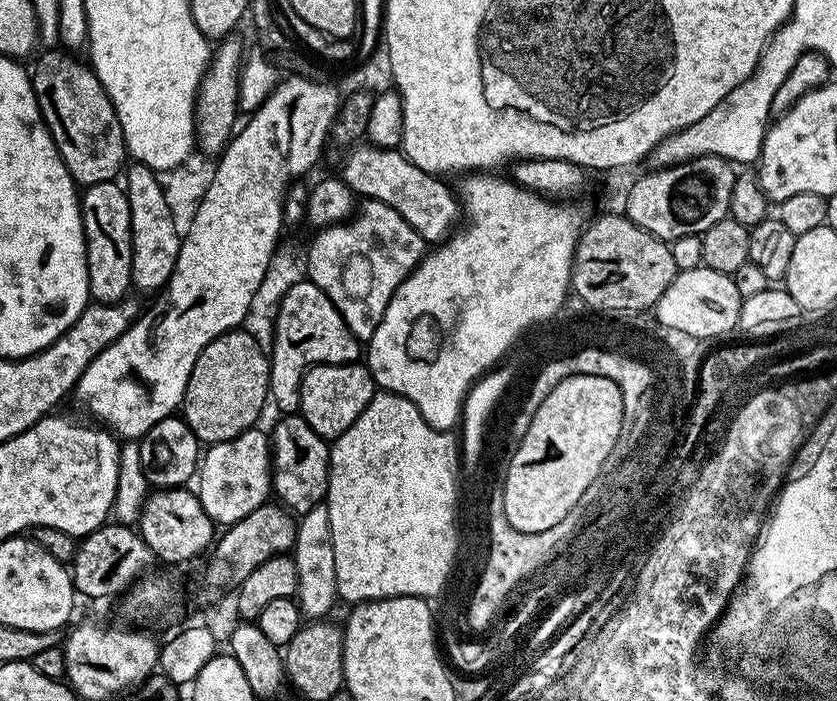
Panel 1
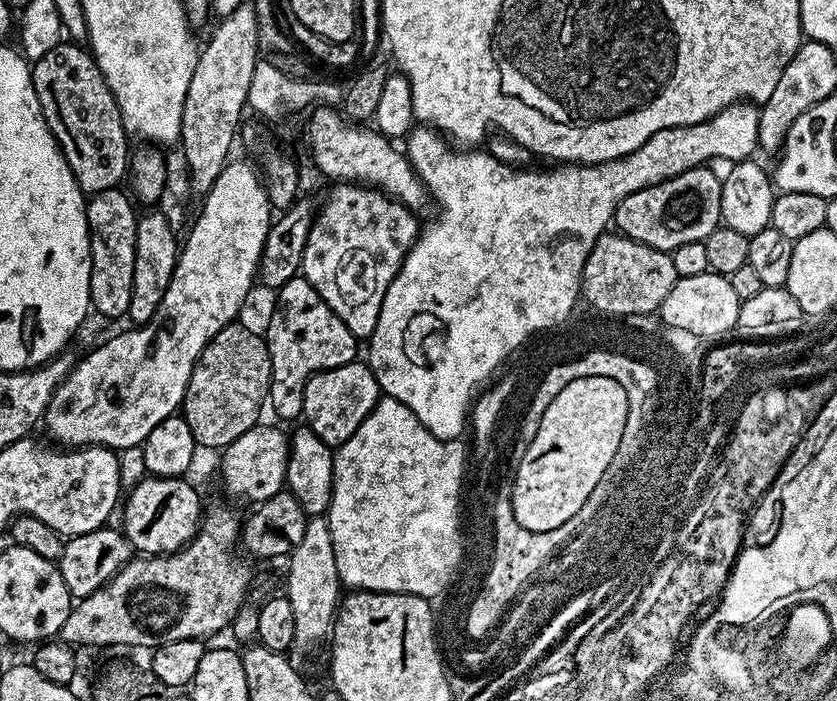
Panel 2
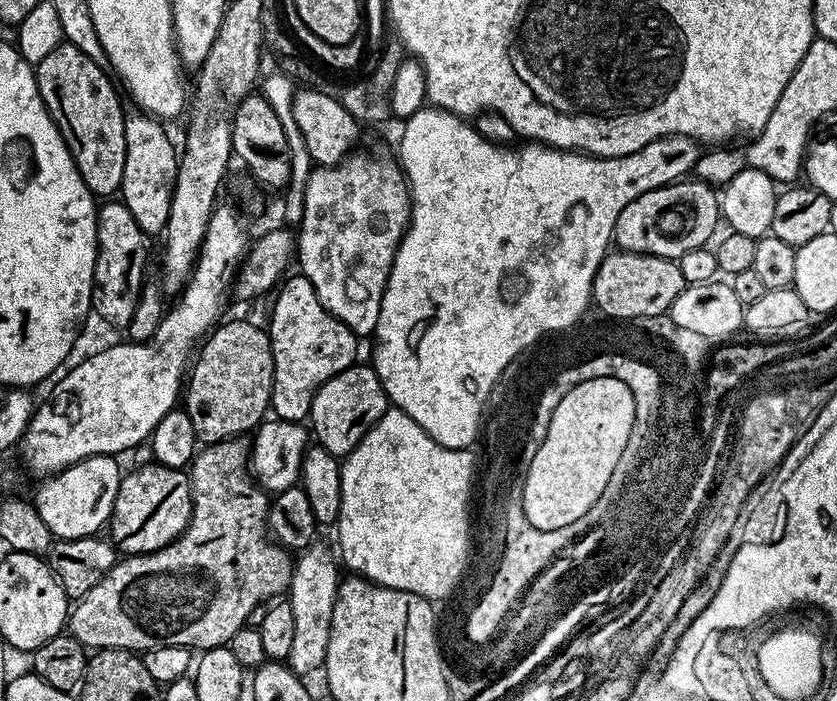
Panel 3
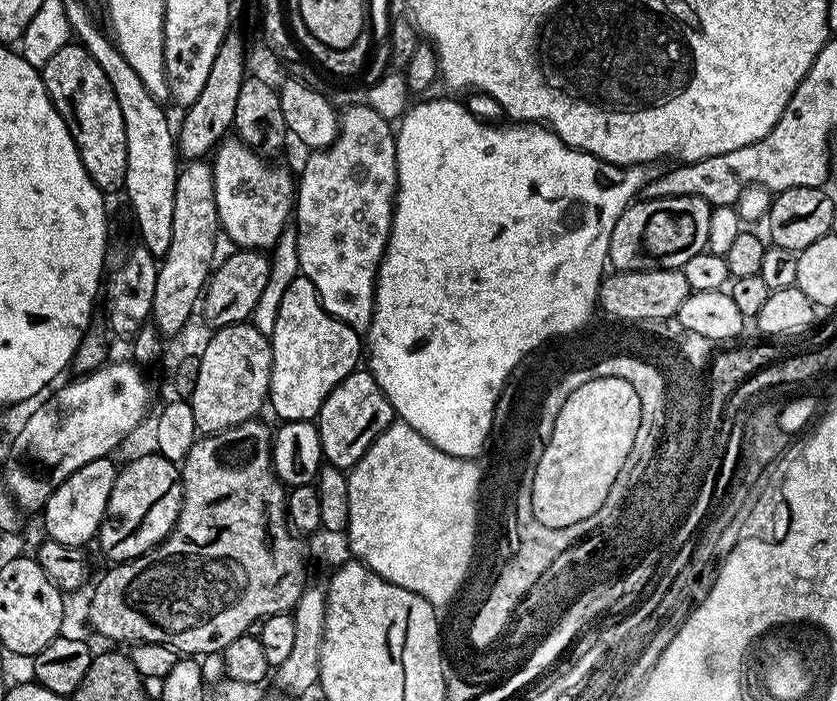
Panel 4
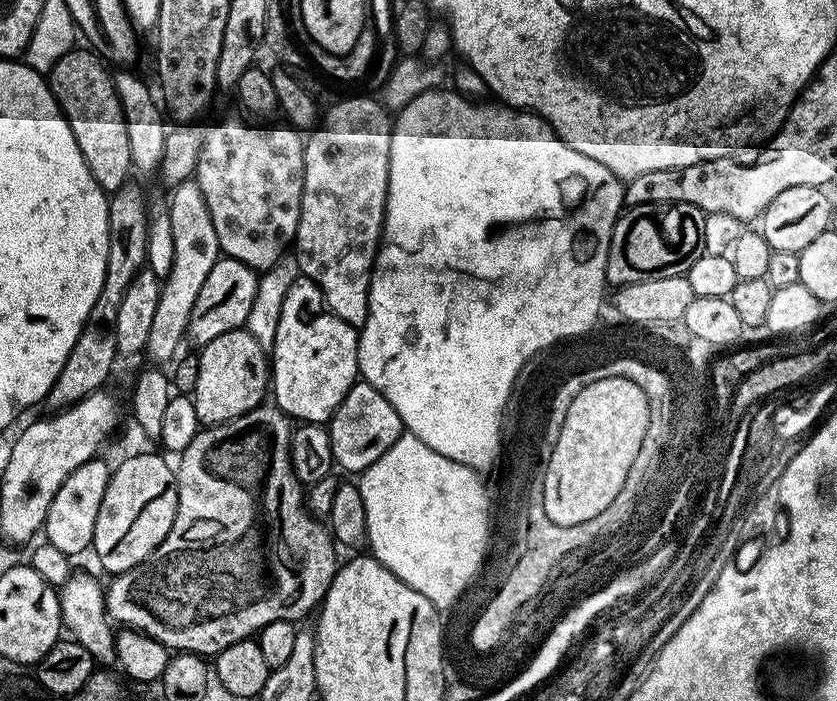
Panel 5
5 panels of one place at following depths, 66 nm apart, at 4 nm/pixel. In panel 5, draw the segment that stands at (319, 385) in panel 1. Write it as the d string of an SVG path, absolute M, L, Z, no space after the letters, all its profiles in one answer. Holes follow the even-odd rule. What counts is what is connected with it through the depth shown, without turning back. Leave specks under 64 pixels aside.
M363 382L350 386L326 427L335 467L345 468L353 474L362 473L378 462L378 458L382 458L382 454L386 454L386 450L390 450L390 446L394 446L405 431L404 424L398 418L398 410L394 410L394 406L390 406L390 402L386 402L386 398L382 398L374 386Z

